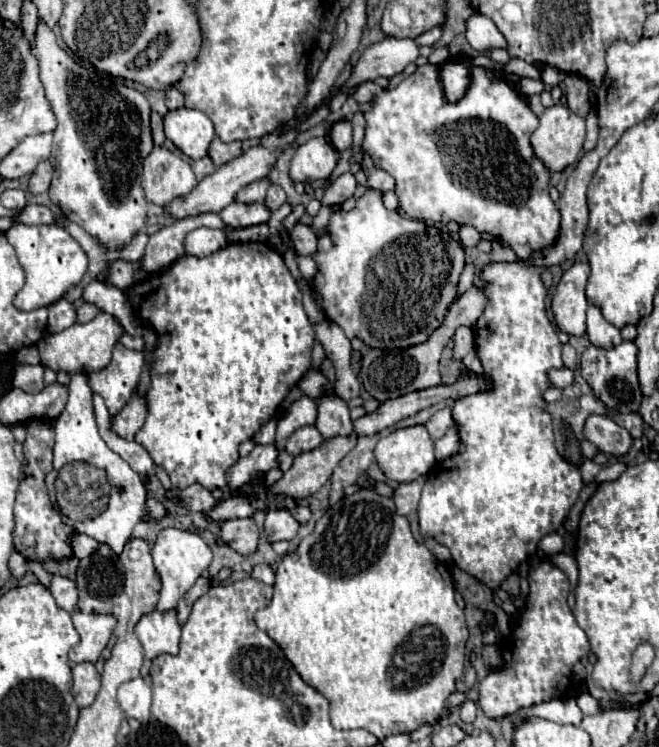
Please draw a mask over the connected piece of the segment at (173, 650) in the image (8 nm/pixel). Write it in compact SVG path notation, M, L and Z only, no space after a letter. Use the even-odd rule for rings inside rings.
M176 611L146 615L136 625L136 637L144 647L144 657L154 659L162 653L176 655L180 643L180 625L176 621Z

